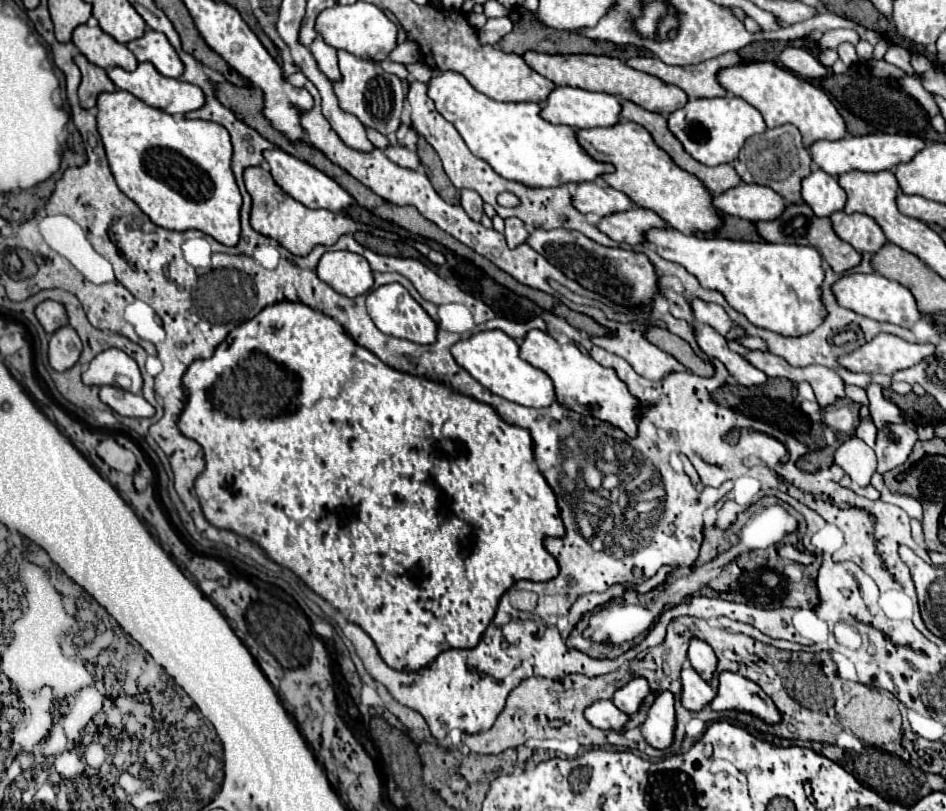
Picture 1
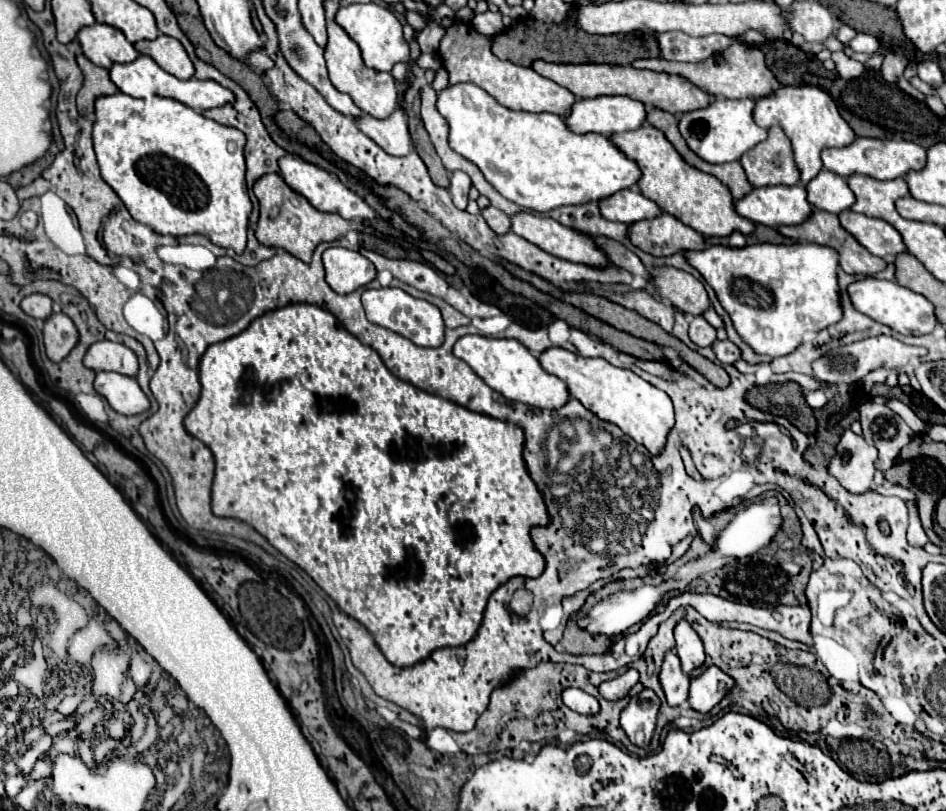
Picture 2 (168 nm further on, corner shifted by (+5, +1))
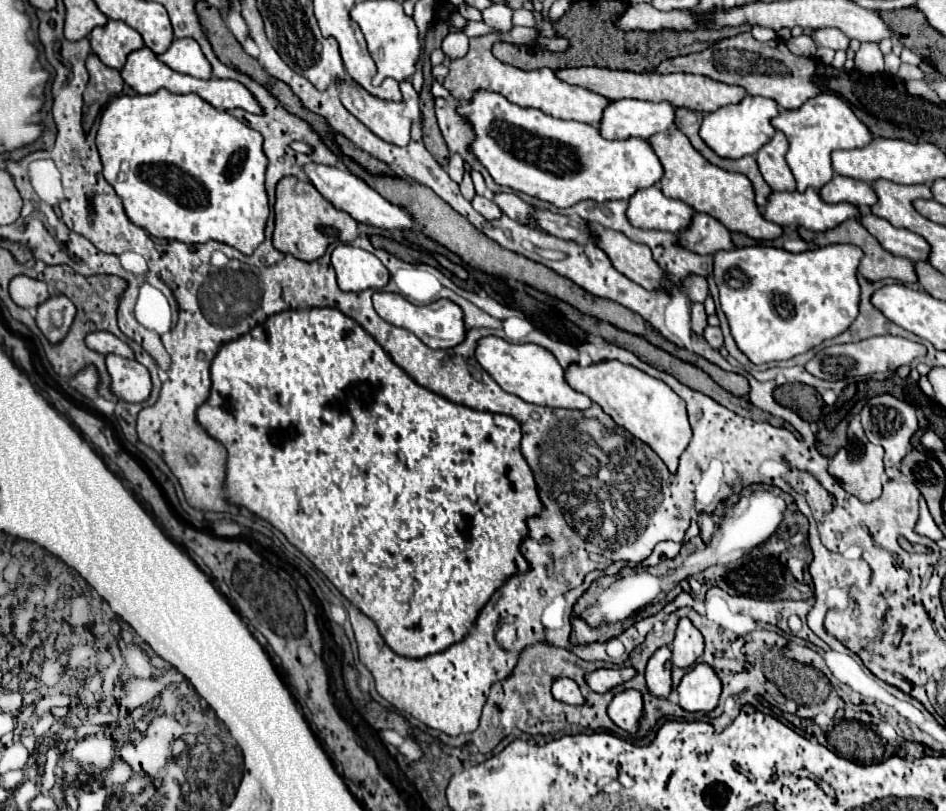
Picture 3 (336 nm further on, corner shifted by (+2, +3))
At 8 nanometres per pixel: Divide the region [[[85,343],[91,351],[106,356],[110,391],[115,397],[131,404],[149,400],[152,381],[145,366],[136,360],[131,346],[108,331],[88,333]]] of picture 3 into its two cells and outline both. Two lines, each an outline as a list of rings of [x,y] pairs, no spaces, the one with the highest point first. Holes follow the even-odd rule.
[[[108,331],[88,333],[85,336],[85,343],[88,349],[103,356],[113,354],[125,359],[135,358],[135,353],[131,349],[131,346],[118,337],[115,337],[115,335],[108,333]]]
[[[106,355],[106,368],[111,379],[110,391],[115,397],[131,404],[144,403],[151,396],[150,375],[140,362],[118,355]]]

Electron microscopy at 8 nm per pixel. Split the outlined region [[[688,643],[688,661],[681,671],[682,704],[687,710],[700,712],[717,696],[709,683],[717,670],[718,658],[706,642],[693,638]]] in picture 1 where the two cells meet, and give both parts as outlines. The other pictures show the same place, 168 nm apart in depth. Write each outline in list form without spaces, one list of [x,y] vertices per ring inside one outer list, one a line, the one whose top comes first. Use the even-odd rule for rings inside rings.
[[[697,638],[691,639],[688,643],[689,663],[705,682],[710,683],[714,676],[713,674],[715,674],[715,671],[717,670],[718,664],[718,658],[713,651],[713,648],[706,642],[698,640]]]
[[[689,661],[683,664],[681,681],[682,704],[687,710],[700,712],[705,707],[710,706],[710,702],[717,696],[716,690],[695,672]]]

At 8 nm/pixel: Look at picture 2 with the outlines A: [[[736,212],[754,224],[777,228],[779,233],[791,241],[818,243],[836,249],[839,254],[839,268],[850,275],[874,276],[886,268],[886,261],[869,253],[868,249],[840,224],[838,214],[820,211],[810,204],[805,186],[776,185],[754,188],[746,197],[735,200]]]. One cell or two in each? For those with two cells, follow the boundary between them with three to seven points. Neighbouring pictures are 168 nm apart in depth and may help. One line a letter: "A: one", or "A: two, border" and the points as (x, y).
A: two, border (815, 209), (800, 224), (780, 225), (777, 228)

